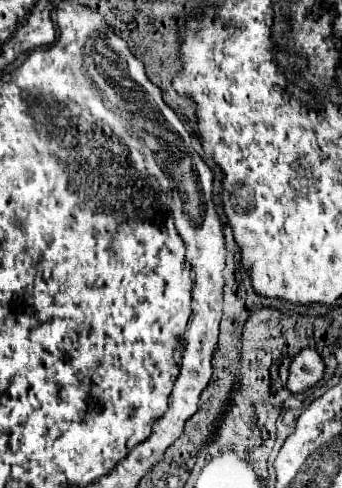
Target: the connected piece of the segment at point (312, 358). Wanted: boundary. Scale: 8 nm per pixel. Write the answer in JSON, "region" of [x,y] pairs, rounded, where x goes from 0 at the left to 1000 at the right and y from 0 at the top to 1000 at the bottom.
{"region":[[[918,715],[877,719],[854,748],[842,768],[842,797],[854,805],[883,805],[901,793],[918,793],[947,768],[947,740]]]}

